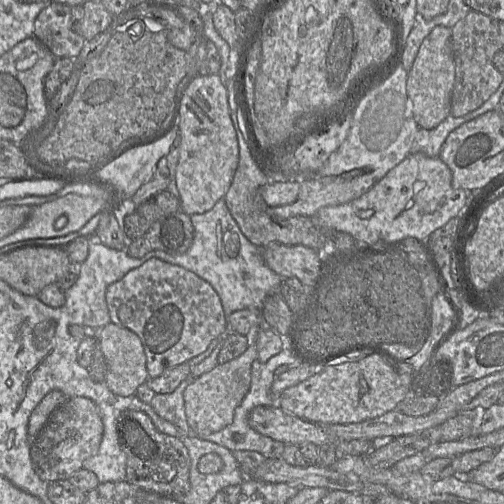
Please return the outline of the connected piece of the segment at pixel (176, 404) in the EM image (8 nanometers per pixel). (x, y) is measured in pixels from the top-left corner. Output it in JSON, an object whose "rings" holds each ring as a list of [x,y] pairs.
{"rings":[[[191,376],[183,380],[177,388],[167,394],[156,394],[149,403],[153,410],[163,419],[174,424],[180,431],[189,431],[185,414],[183,393],[196,378]]]}

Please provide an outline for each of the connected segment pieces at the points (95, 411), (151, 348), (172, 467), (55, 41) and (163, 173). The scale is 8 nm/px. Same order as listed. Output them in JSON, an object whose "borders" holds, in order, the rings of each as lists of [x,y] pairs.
{"borders":[[[[77,396],[66,401],[55,409],[49,416],[47,422],[31,440],[30,457],[33,468],[38,477],[48,483],[68,479],[73,473],[81,469],[83,462],[94,455],[101,443],[104,425],[97,405],[89,398]]],[[[156,257],[111,284],[106,290],[106,302],[111,322],[133,331],[140,338],[146,356],[148,379],[198,356],[215,338],[228,333],[224,309],[215,289],[192,271]]],[[[125,410],[117,419],[119,444],[126,455],[126,482],[147,492],[172,499],[182,498],[190,489],[190,457],[180,439],[159,432],[150,417],[142,411]]],[[[48,2],[34,22],[34,37],[42,42],[56,59],[76,59],[86,39],[74,30],[71,6]]],[[[178,133],[169,153],[158,161],[153,178],[143,184],[131,197],[131,201],[136,207],[156,194],[167,190],[171,180],[175,179],[176,167],[179,160],[179,144],[180,135]]]]}

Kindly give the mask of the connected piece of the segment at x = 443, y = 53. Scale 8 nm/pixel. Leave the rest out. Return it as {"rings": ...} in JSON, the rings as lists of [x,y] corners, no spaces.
{"rings":[[[437,26],[421,43],[406,81],[413,118],[420,128],[433,129],[450,115],[454,81],[455,63],[451,48],[451,29]]]}

